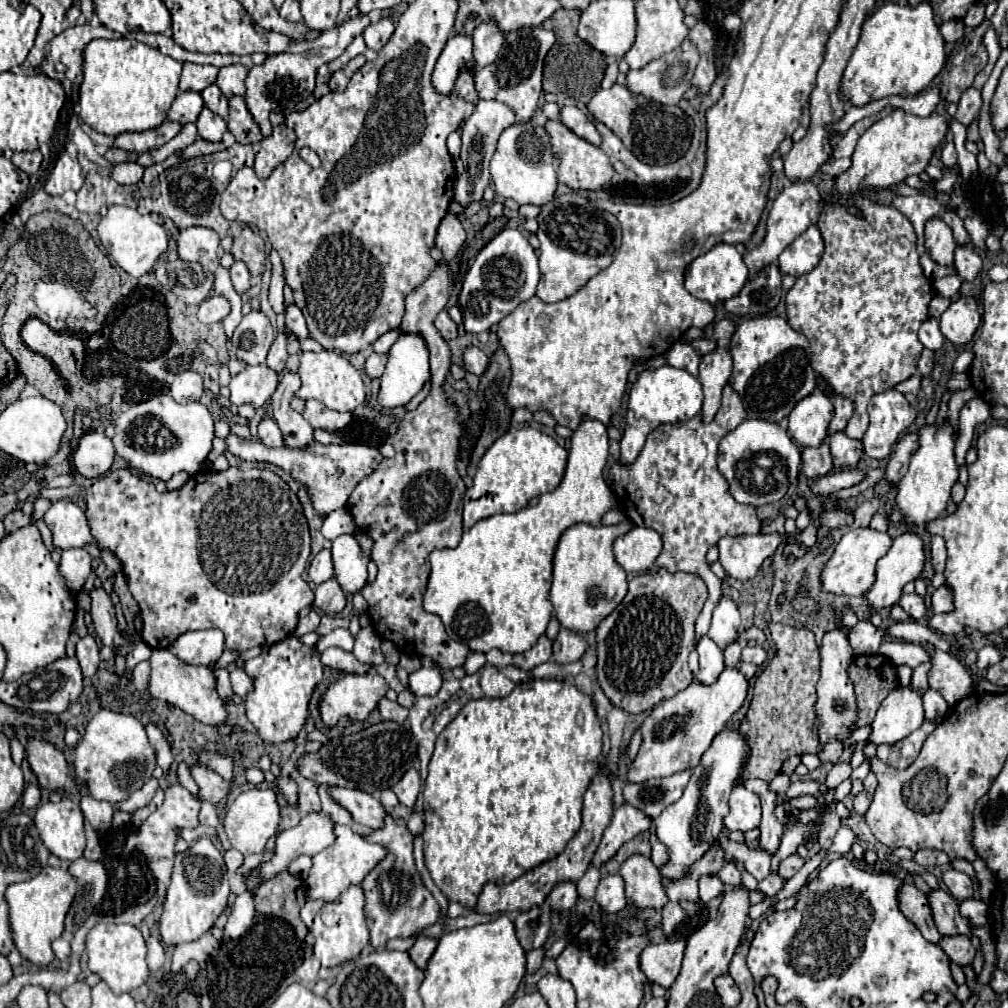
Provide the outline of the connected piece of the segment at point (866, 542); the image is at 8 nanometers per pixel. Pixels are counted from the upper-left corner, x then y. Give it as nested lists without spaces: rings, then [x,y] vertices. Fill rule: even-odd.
[[[869,527],[845,533],[821,573],[823,589],[835,595],[865,595],[875,583],[875,565],[889,551],[891,543],[893,539],[887,533],[879,533]]]

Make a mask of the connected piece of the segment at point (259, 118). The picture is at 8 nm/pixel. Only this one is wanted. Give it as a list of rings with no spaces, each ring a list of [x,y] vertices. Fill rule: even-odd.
[[[355,11],[349,15],[349,19],[339,27],[339,39],[337,39],[337,45],[327,49],[319,49],[311,55],[311,51],[305,51],[305,53],[279,53],[279,55],[273,55],[265,61],[265,65],[261,67],[251,67],[249,69],[249,77],[247,77],[247,93],[245,93],[245,101],[247,101],[247,109],[249,113],[253,115],[253,119],[257,121],[257,125],[261,127],[261,133],[265,137],[269,137],[273,133],[273,125],[269,121],[271,113],[277,113],[277,111],[291,111],[295,107],[295,103],[299,103],[301,99],[305,99],[307,95],[313,93],[315,89],[315,77],[317,77],[317,69],[329,61],[333,61],[335,57],[339,57],[343,53],[343,49],[353,41],[353,37],[361,35],[363,29],[369,25],[369,15],[361,13],[361,11]]]

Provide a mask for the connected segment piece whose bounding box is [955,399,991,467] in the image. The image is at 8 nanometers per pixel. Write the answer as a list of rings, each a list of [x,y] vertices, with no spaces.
[[[973,399],[969,403],[965,403],[965,407],[961,409],[959,415],[959,437],[957,437],[957,445],[955,445],[955,459],[957,465],[967,465],[965,463],[965,455],[971,447],[971,439],[973,439],[973,429],[975,425],[983,423],[985,419],[989,419],[989,407],[983,399]]]

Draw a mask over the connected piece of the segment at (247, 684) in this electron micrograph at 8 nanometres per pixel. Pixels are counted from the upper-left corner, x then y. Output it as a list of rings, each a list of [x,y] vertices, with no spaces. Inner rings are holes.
[[[243,669],[231,671],[231,689],[233,689],[233,693],[237,693],[239,697],[245,697],[245,693],[249,693],[251,687],[253,687],[253,681]]]

